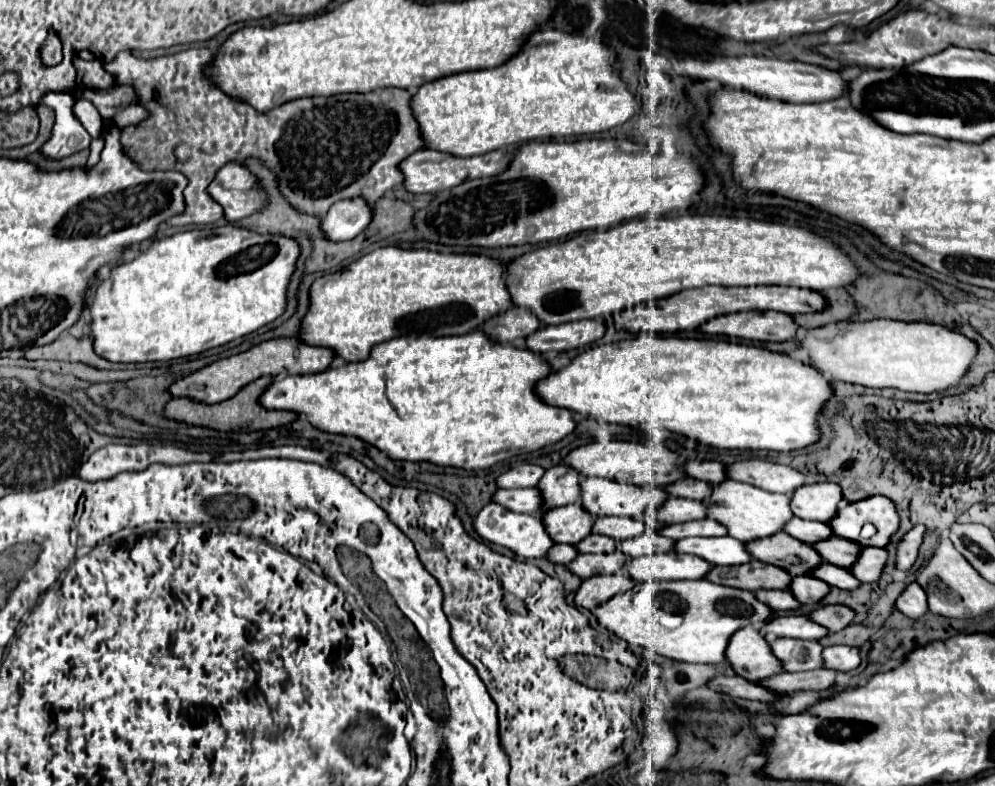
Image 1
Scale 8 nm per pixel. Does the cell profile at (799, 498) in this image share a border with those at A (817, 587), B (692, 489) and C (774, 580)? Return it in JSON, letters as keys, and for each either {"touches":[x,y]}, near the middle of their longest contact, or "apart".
{"A":"apart","B":"apart","C":"apart"}

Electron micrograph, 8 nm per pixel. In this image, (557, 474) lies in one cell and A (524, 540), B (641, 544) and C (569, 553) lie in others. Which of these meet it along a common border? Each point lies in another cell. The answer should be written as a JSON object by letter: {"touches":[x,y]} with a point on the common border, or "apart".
{"A":"apart","B":"apart","C":"apart"}

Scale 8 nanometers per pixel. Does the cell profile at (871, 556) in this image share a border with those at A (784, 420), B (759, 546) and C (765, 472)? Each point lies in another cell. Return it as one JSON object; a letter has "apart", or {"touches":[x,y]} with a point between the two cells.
{"A":"apart","B":"apart","C":"apart"}

